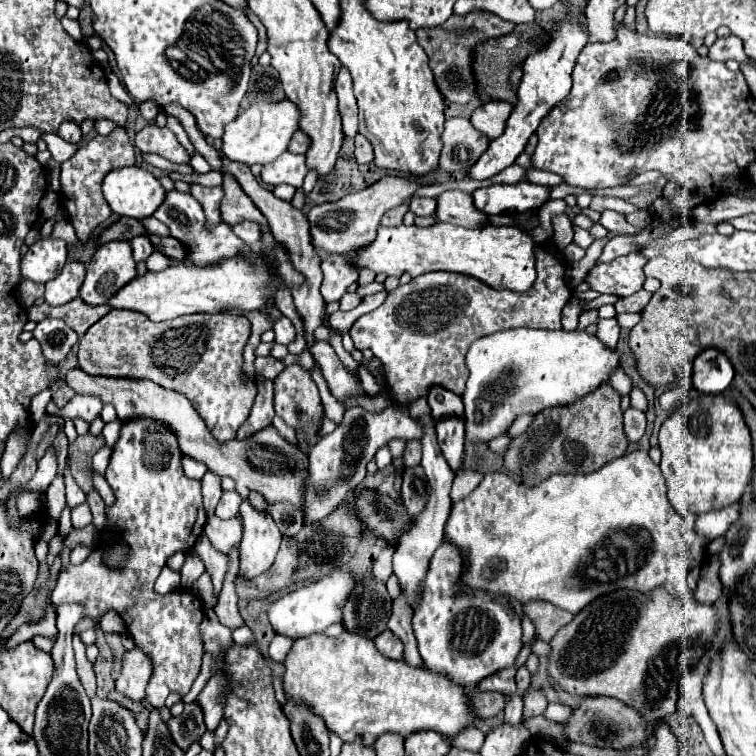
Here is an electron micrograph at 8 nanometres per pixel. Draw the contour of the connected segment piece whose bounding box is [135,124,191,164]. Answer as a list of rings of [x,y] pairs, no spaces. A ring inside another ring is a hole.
[[[147,124],[141,132],[137,132],[135,146],[143,154],[149,154],[149,152],[159,154],[159,156],[167,158],[169,162],[185,164],[191,160],[189,154],[185,152],[185,148],[179,144],[177,136],[169,128],[159,128],[155,124]]]

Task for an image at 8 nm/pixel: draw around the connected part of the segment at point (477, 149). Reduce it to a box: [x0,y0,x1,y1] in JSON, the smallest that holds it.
[439,118,489,172]

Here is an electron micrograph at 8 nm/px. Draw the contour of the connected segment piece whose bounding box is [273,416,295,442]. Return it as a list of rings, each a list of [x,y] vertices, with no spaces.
[[[273,418],[273,426],[275,426],[275,430],[287,440],[287,442],[293,442],[295,440],[295,430],[291,428],[291,426],[287,426],[285,422],[281,422],[281,418]]]

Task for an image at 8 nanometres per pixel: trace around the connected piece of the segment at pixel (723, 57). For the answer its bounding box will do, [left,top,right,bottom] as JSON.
[709,34,749,62]

